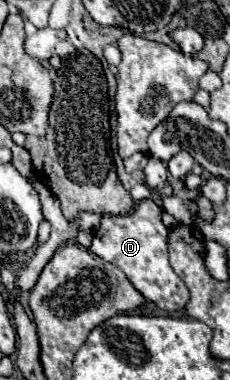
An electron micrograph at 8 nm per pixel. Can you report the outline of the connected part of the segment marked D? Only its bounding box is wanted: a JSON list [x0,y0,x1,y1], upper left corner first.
[89,199,189,311]

